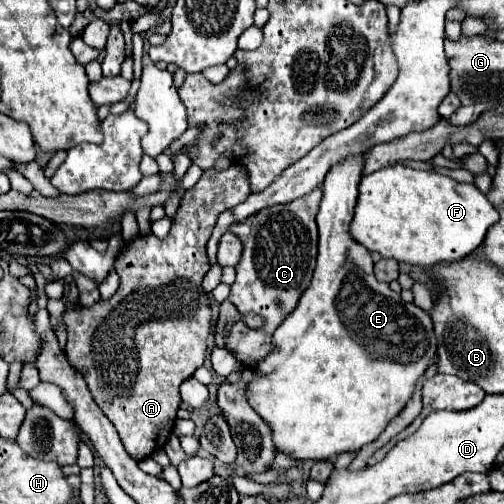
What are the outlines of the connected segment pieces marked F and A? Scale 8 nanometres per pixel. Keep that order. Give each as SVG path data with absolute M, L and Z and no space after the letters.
M390 165L376 173L364 175L360 181L360 195L356 201L356 213L350 223L350 235L368 251L376 251L382 257L394 257L396 261L412 263L430 269L436 263L458 261L470 255L484 241L490 225L498 221L498 211L486 199L486 195L472 183L458 183L446 175L434 171L410 169L404 165Z
M230 165L228 169L220 171L204 171L200 181L184 193L166 239L156 239L156 235L150 233L138 235L134 241L124 245L120 257L116 257L120 287L110 299L100 299L94 307L82 307L78 303L76 287L70 285L66 311L62 315L62 321L68 329L66 357L70 365L74 365L84 375L98 407L118 429L130 457L138 461L164 447L176 421L176 411L180 405L180 383L192 377L192 373L204 363L212 313L208 305L208 295L202 289L202 279L208 273L206 243L212 235L218 215L224 209L242 203L244 197L248 197L250 193L252 191L248 183L248 171L242 165Z

